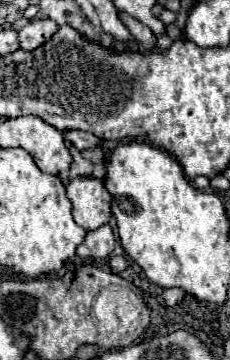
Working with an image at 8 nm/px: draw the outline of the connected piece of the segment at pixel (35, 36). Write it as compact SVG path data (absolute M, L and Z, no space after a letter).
M31 19L21 31L19 31L19 43L21 49L33 51L45 41L49 41L57 31L57 23L51 19Z

